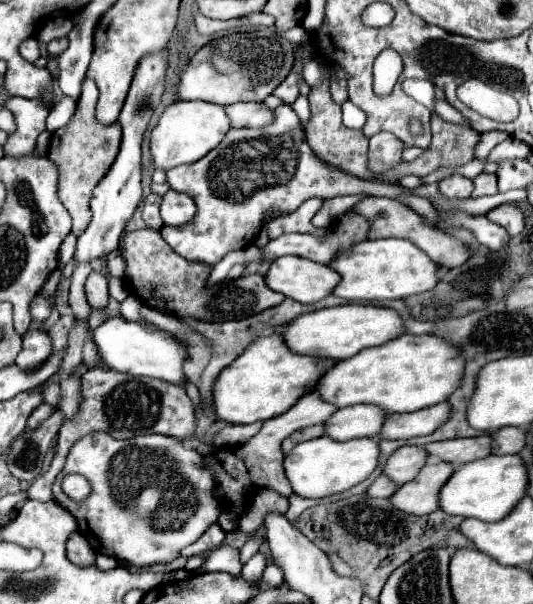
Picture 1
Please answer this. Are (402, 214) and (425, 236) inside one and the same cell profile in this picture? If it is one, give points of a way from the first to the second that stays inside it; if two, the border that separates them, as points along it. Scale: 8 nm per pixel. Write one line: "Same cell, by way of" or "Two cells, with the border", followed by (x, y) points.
Same cell, by way of (415, 224)

